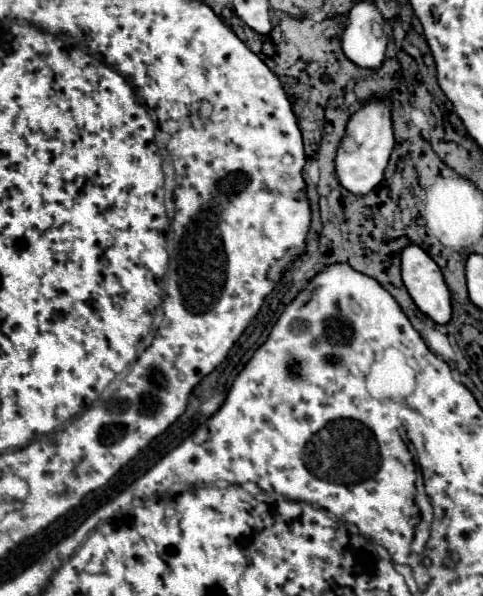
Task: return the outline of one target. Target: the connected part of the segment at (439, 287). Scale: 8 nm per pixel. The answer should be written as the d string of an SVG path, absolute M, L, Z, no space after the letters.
M407 246L401 254L403 284L415 306L435 324L451 320L451 294L439 266L419 246Z

